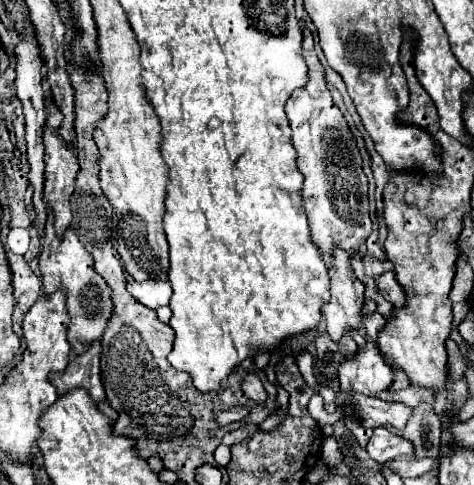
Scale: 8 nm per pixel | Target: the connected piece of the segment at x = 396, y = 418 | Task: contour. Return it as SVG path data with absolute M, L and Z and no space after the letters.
M337 392L335 404L337 404L337 408L345 408L345 404L349 400L353 400L353 404L357 404L357 408L361 408L363 426L367 426L367 428L385 426L393 434L403 434L405 422L413 414L413 408L409 408L407 404L401 404L401 402L385 402L381 398L367 398L367 396L341 396L341 392Z

